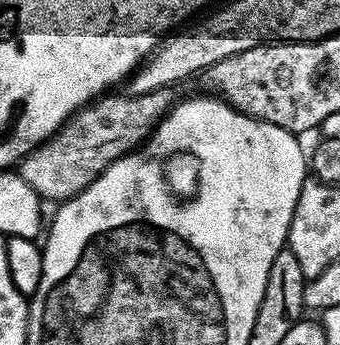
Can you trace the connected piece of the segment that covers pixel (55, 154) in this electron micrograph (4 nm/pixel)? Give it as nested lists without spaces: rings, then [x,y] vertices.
[[[164,87],[142,95],[109,93],[83,106],[48,139],[27,153],[19,164],[19,174],[42,200],[73,199],[91,185],[111,164],[137,150],[161,122],[175,102],[174,88]]]

